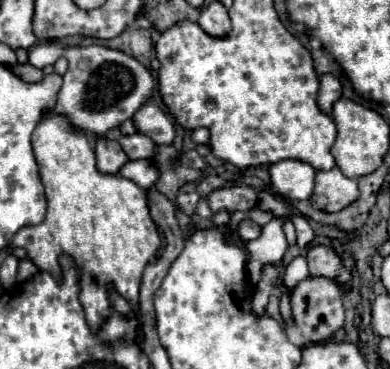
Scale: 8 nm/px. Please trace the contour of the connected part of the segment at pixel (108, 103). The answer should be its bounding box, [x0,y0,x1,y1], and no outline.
[28,42,152,136]

